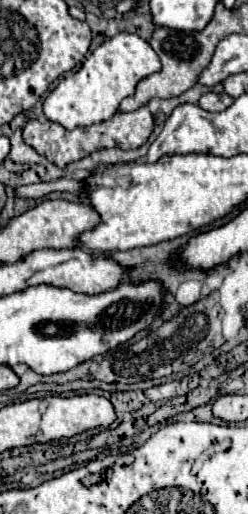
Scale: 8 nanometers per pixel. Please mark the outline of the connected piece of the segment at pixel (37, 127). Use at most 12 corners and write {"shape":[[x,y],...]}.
{"shape":[[148,107],[64,129],[28,121],[24,143],[56,167],[106,149],[138,149],[152,133]]}

